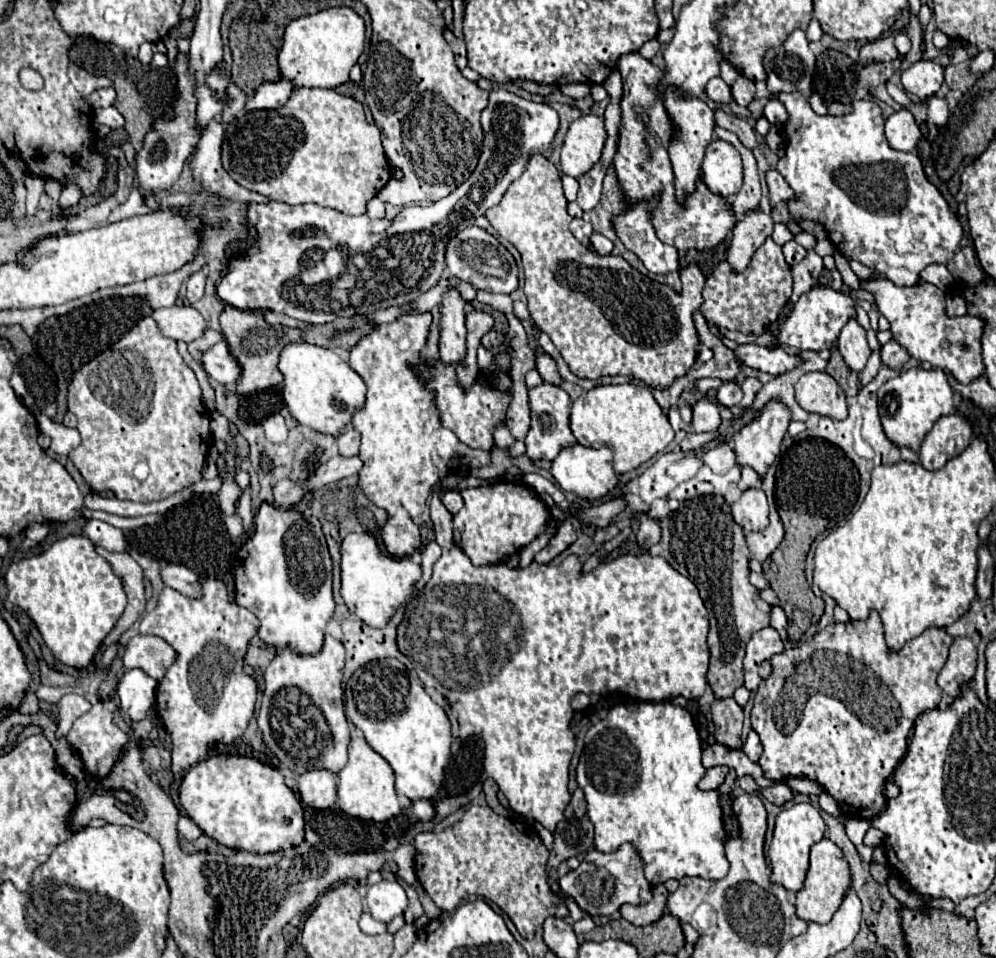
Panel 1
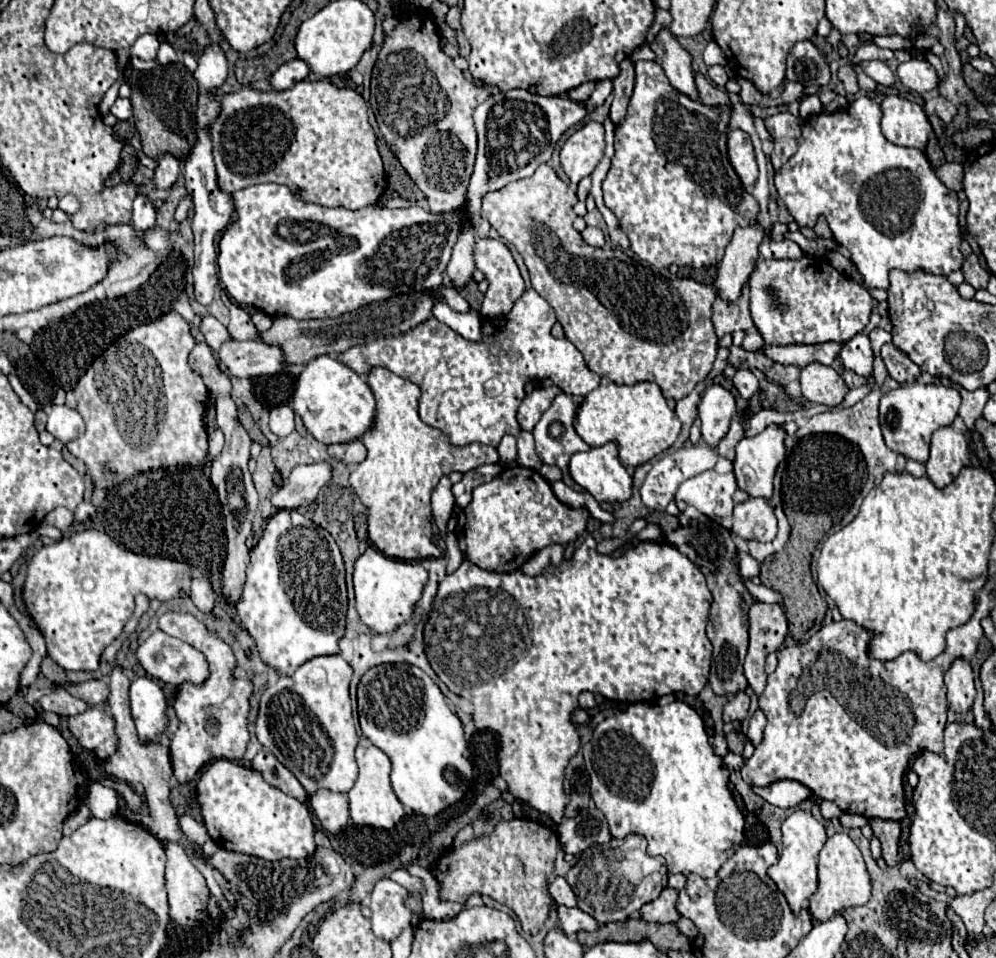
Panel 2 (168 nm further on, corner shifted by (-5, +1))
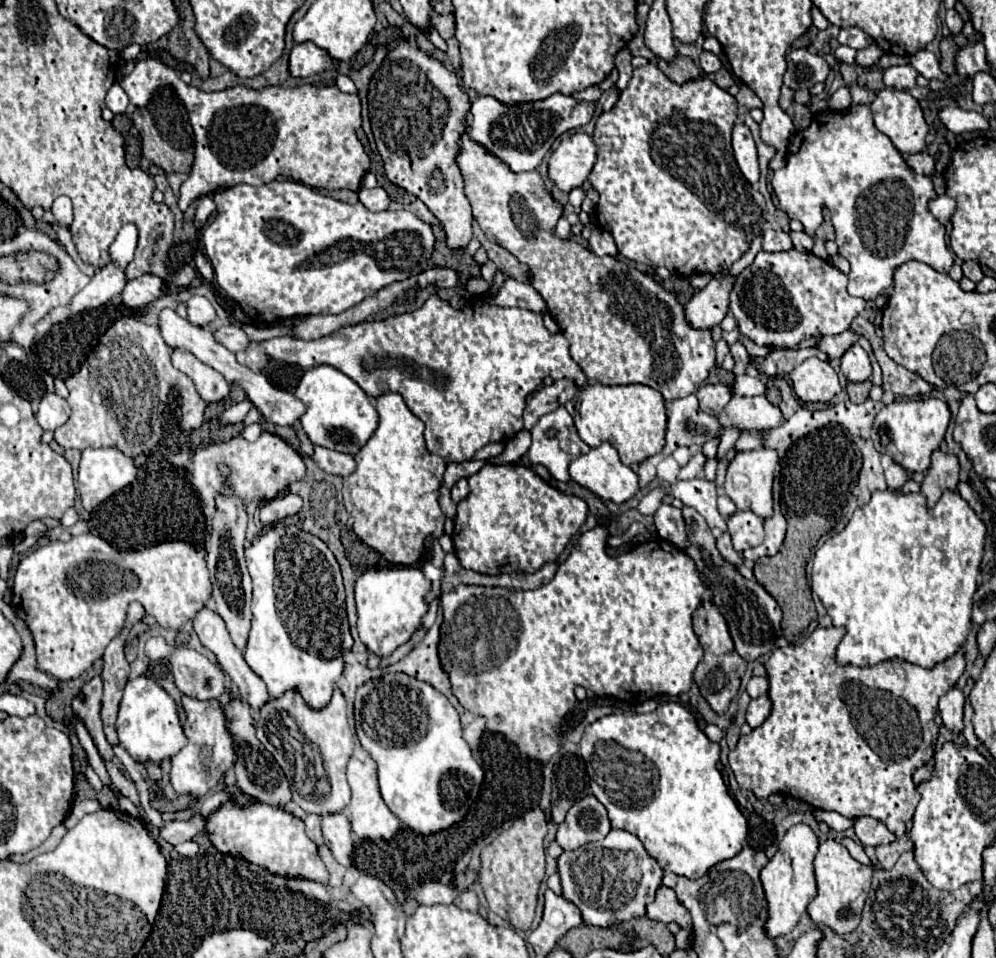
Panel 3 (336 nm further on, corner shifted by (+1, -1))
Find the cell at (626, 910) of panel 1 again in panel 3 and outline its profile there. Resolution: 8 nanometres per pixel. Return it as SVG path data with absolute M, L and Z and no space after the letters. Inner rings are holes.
M659 887L655 901L647 905L647 917L653 921L661 921L661 923L679 923L683 929L691 929L691 917L685 911L685 907L681 907L677 903L675 891L669 887Z

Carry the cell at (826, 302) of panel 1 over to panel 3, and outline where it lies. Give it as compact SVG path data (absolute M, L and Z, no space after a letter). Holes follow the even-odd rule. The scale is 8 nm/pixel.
M759 251L755 261L743 269L731 291L731 305L739 331L747 335L759 347L795 347L805 339L815 339L823 335L839 335L849 329L851 321L865 309L865 301L859 297L851 297L847 293L847 275L835 269L831 263L815 257L813 253L801 251L783 251L783 253L767 253Z

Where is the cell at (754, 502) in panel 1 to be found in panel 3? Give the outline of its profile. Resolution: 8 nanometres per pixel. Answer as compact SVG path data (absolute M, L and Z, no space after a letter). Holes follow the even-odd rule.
M737 511L727 519L727 531L733 539L733 547L741 553L749 547L763 543L763 519L753 511Z

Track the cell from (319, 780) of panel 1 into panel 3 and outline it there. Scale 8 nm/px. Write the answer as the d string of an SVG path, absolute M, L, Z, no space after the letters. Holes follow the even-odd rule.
M341 813L321 815L321 829L323 829L325 845L331 849L333 857L343 865L351 865L353 839L351 839L349 819Z

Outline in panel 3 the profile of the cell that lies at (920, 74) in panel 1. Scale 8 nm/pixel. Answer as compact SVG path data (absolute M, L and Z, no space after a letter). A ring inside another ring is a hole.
M899 65L899 67L889 67L885 73L883 73L883 81L887 87L893 87L893 89L913 89L917 85L917 69L913 65Z

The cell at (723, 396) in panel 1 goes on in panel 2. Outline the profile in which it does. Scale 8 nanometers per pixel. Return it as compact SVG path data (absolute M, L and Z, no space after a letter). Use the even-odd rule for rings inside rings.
M739 369L733 377L733 385L745 401L749 401L751 397L755 397L759 393L759 381L749 369Z

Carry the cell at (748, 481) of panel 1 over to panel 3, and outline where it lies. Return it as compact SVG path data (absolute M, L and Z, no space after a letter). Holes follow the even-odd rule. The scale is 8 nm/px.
M719 487L719 511L721 511L723 517L729 517L729 515L733 515L737 511L735 503L727 497L727 493L725 493L723 487Z

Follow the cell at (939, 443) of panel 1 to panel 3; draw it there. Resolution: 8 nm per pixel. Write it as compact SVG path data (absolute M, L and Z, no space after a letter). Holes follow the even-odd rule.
M935 449L931 455L931 467L925 473L921 483L921 493L927 497L927 505L933 507L941 493L955 489L959 483L959 459L953 453Z

